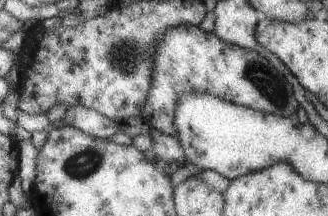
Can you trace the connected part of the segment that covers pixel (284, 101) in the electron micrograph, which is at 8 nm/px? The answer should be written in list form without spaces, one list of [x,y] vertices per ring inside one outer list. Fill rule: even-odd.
[[[178,26],[165,34],[157,50],[155,79],[144,110],[144,122],[162,134],[177,136],[175,122],[181,94],[195,91],[210,94],[267,114],[294,118],[299,103],[292,85],[262,54],[205,33],[199,26]]]

